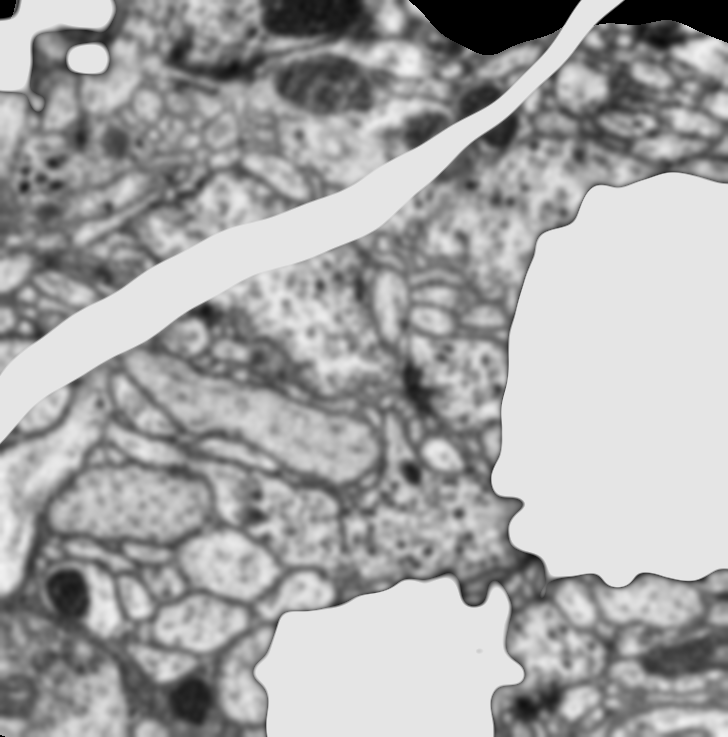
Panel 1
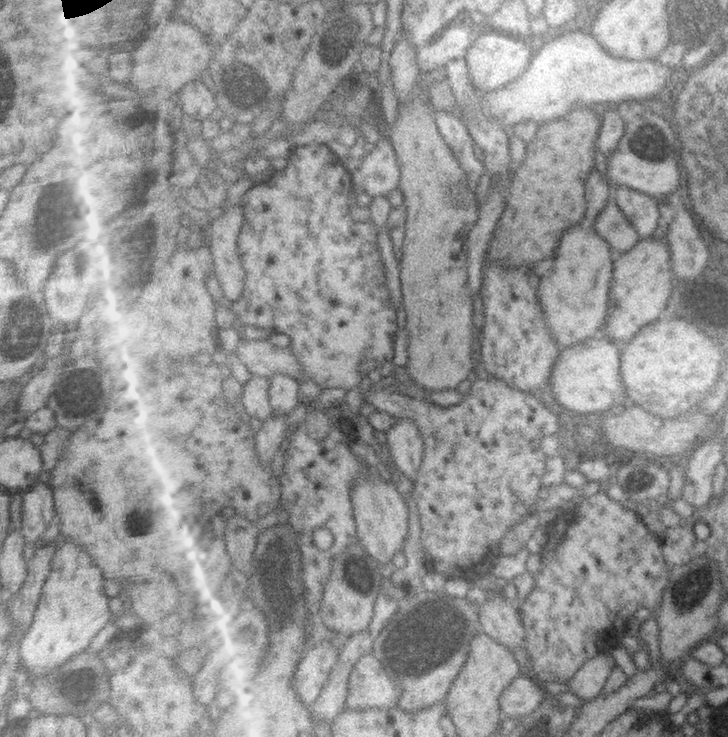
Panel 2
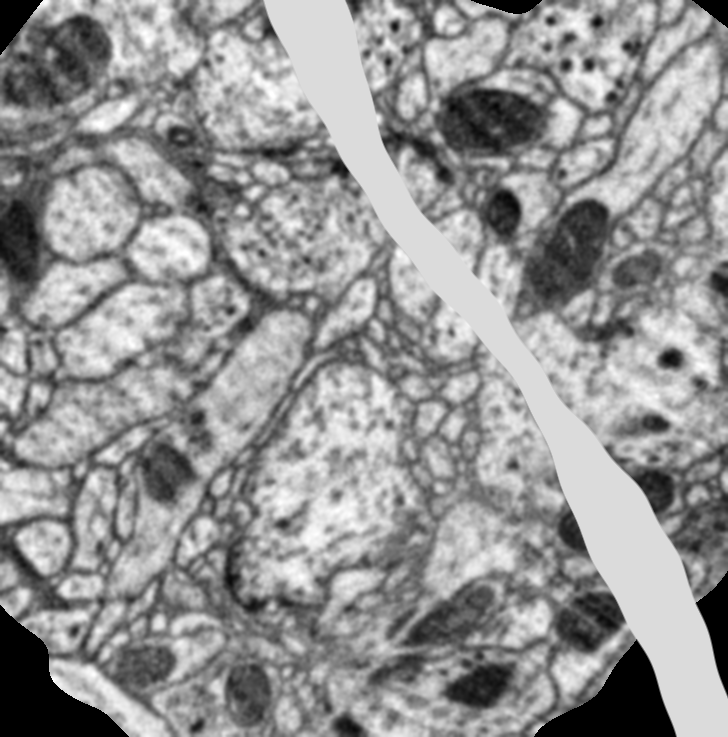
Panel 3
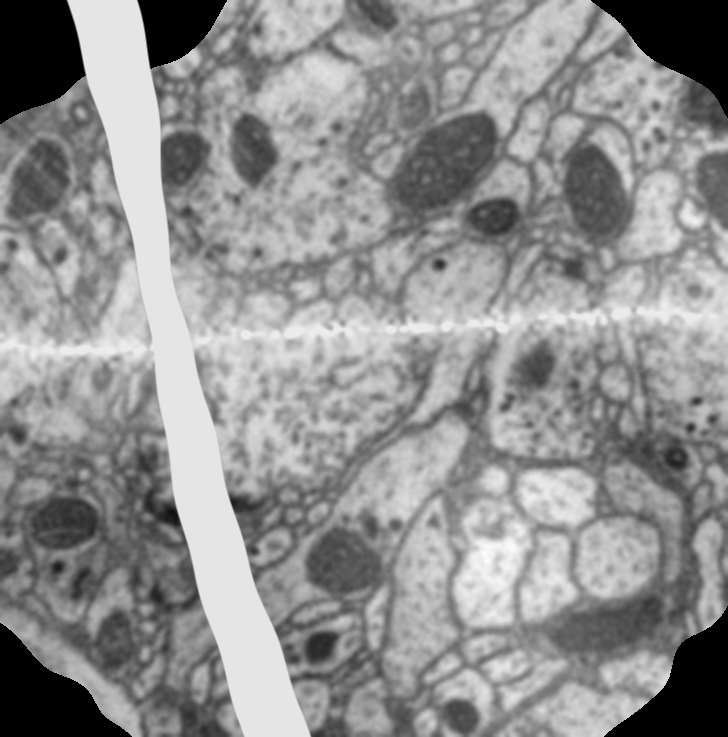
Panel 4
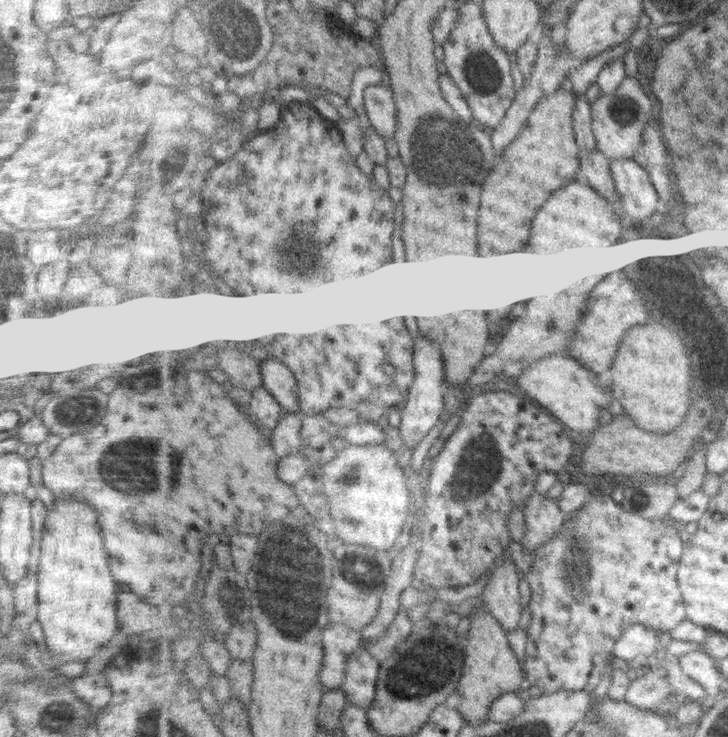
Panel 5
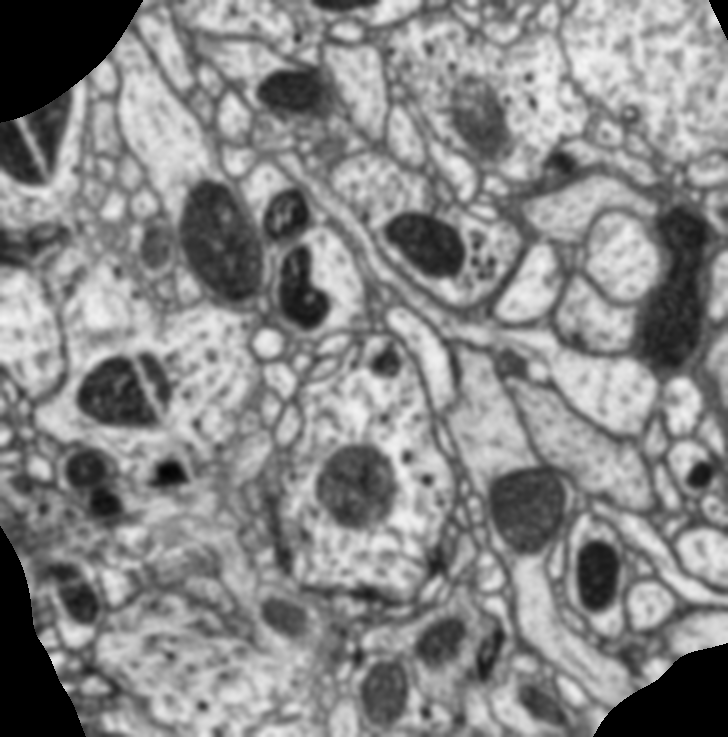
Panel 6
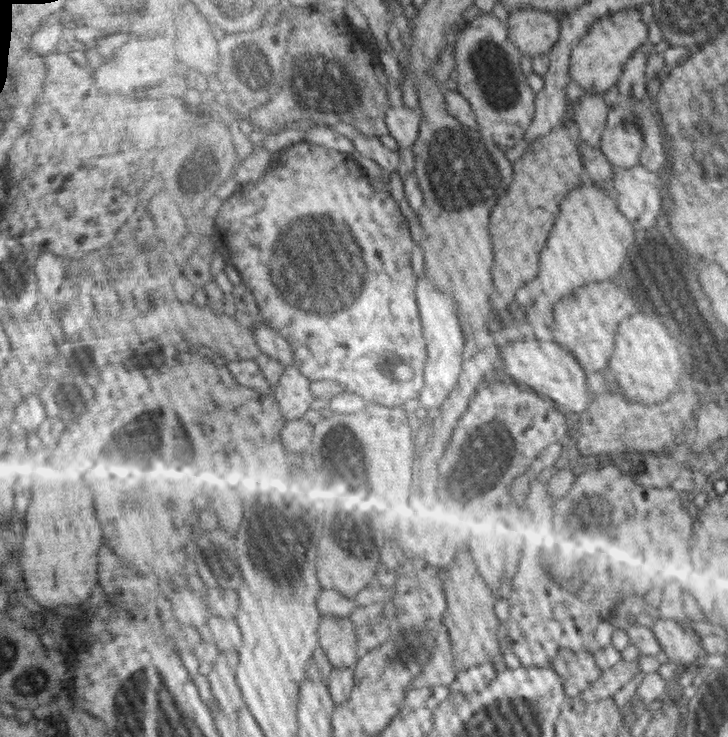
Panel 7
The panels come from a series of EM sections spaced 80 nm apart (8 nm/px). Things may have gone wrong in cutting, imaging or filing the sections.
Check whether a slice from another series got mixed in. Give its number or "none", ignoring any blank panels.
none

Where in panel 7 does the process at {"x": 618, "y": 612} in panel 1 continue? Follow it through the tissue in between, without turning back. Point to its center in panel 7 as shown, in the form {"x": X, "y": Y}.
{"x": 469, "y": 609}

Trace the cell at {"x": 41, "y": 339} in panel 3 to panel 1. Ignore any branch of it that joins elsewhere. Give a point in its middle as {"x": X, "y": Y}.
{"x": 166, "y": 584}

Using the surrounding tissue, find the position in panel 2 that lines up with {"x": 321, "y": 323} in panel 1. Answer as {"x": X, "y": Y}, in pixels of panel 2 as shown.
{"x": 320, "y": 302}

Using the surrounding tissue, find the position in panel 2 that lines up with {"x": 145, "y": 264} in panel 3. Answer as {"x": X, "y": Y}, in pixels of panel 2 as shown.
{"x": 589, "y": 354}

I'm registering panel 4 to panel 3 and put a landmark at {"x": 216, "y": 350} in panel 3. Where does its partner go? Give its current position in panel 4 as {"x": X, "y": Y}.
{"x": 445, "y": 492}

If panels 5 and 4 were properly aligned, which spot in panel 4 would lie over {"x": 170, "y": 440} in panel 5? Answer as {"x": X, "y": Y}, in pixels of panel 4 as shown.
{"x": 257, "y": 198}

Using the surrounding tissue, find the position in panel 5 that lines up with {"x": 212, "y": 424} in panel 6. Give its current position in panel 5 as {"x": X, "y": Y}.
{"x": 207, "y": 412}

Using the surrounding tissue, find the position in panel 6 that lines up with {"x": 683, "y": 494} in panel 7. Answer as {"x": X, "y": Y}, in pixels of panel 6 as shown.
{"x": 591, "y": 123}

